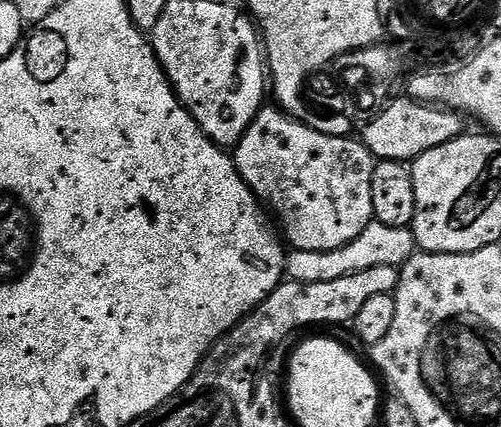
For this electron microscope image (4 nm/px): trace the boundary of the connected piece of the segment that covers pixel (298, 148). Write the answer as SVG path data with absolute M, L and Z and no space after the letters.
M265 105L257 112L257 115L251 121L251 125L243 133L241 140L237 142L237 146L232 152L231 158L234 167L237 168L238 173L243 177L243 181L246 185L253 190L253 194L257 196L258 200L260 200L266 208L268 208L271 215L271 210L273 210L273 215L277 218L278 223L276 223L276 226L283 236L284 242L294 251L323 253L324 251L330 251L331 249L339 249L343 245L347 245L353 241L355 237L359 237L359 233L363 233L363 229L367 229L367 225L374 222L373 206L371 205L371 177L373 176L375 160L373 154L365 148L364 142L362 142L360 138L331 137L327 133L319 133L315 129L303 125L298 119L293 119L289 115L286 115L280 107L276 105L270 105L270 107L269 105Z

